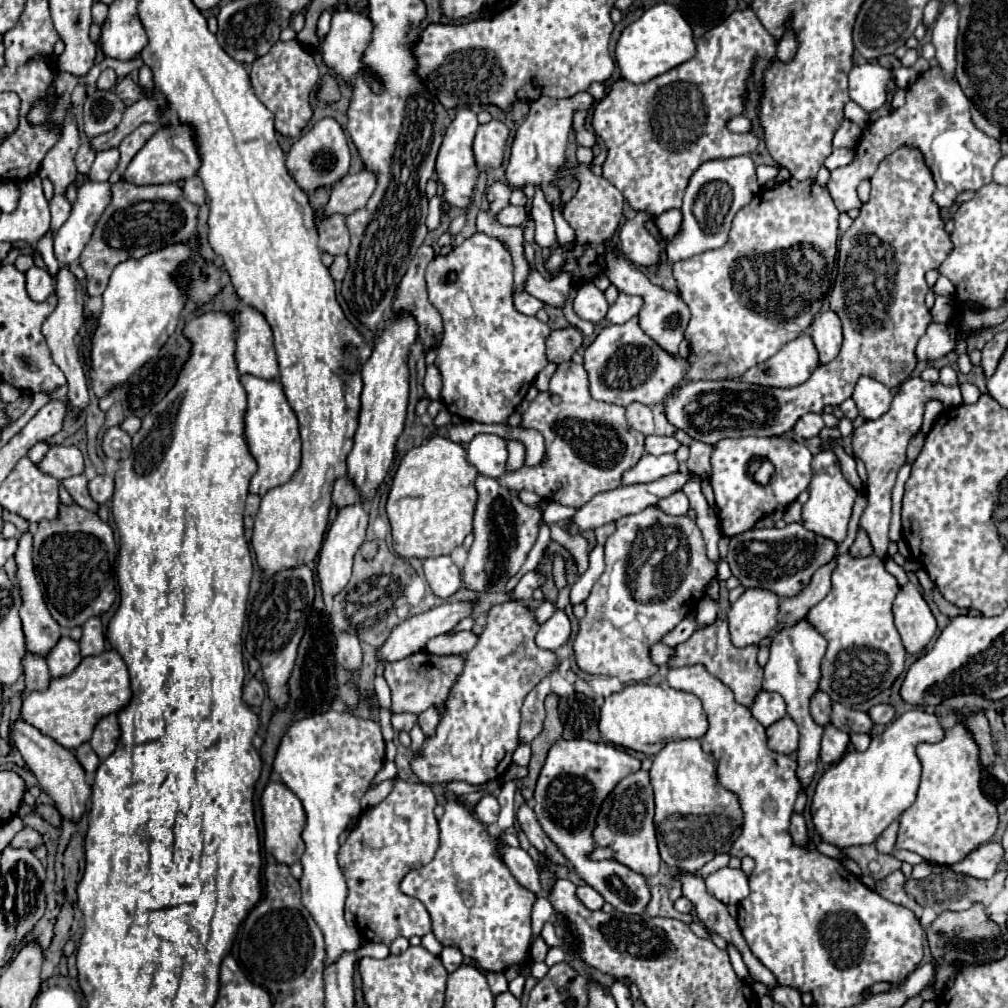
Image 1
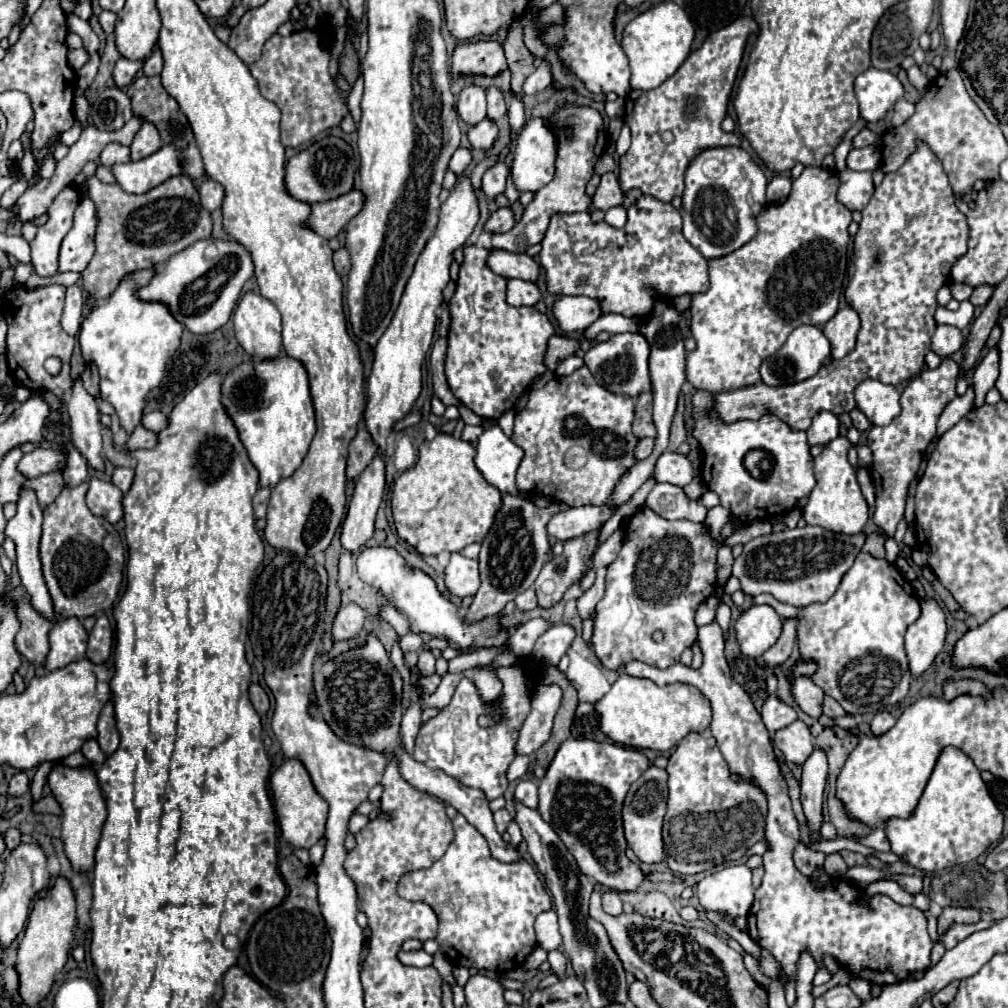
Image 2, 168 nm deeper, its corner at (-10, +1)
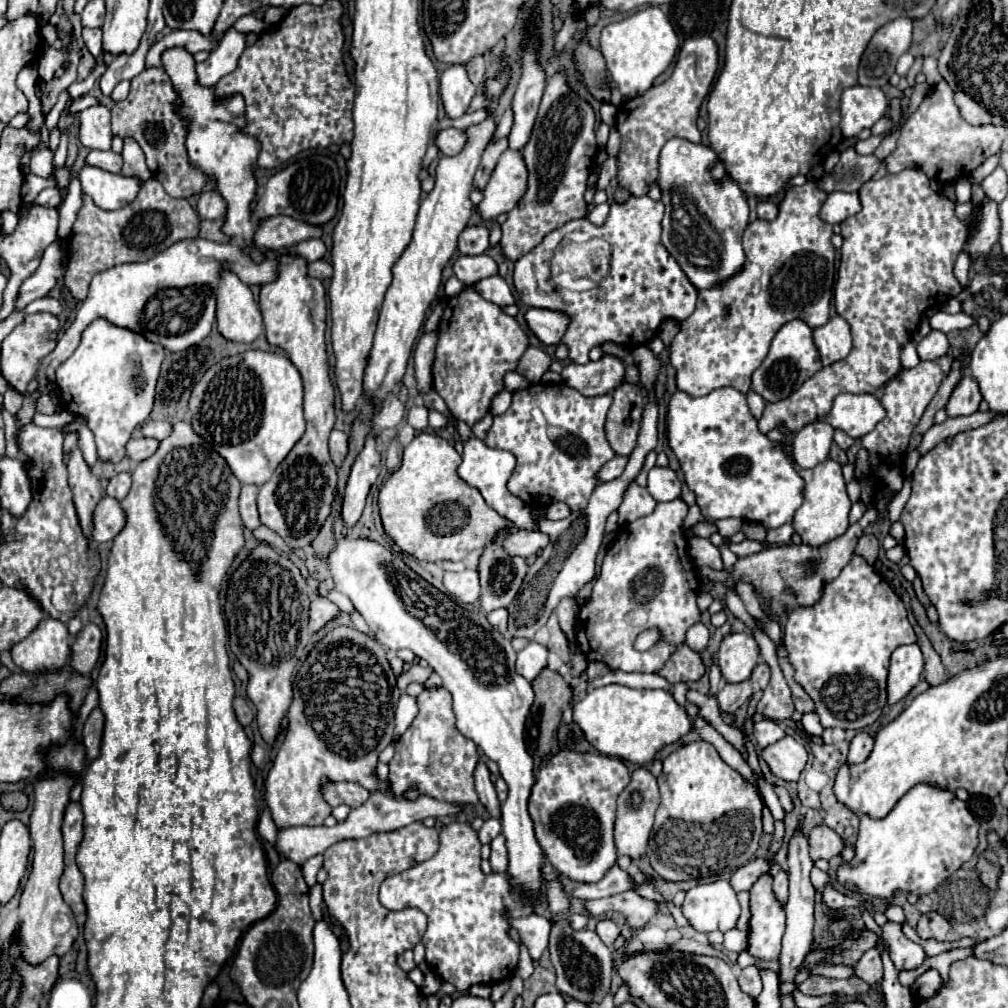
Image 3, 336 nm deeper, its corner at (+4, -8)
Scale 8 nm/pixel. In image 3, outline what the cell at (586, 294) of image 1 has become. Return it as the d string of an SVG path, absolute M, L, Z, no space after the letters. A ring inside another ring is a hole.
M529 309L525 321L543 345L557 345L565 333L565 317L561 313L549 313L549 309Z

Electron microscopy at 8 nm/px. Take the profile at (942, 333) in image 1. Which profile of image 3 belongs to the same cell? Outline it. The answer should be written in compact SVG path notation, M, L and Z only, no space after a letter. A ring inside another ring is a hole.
M931 331L927 337L923 337L919 341L917 351L919 351L919 357L923 361L931 361L931 359L937 359L937 357L943 357L949 351L949 341L947 341L945 333Z

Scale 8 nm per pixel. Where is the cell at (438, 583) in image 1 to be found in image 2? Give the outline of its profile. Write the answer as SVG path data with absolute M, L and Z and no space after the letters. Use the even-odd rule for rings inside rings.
M451 554L451 560L445 568L445 586L457 598L473 596L479 590L477 560L465 558L461 554Z

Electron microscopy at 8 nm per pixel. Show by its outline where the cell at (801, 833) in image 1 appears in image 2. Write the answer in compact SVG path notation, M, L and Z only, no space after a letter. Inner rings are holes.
M799 842L797 848L795 848L795 854L793 854L793 860L795 860L795 866L805 874L805 876L811 876L815 870L823 868L825 866L825 858L827 854L807 846L805 842Z

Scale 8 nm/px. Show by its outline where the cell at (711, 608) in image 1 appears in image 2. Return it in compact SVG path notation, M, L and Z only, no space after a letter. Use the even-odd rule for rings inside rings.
M711 622L707 626L699 628L699 644L703 650L703 664L699 670L687 670L687 668L667 668L667 670L659 670L653 668L649 664L643 662L631 662L627 666L623 666L619 672L625 672L629 676L637 676L637 678L647 678L653 680L659 686L665 684L691 684L695 686L709 702L713 708L713 722L711 722L711 734L717 740L717 746L725 758L725 762L729 764L729 770L737 776L741 776L743 780L755 784L757 788L761 788L761 792L767 796L769 802L769 812L767 812L767 824L765 824L765 842L767 842L767 852L763 854L763 868L765 868L765 876L761 886L755 892L755 902L749 910L747 916L747 932L749 936L763 948L767 948L783 966L787 976L795 976L797 974L797 962L801 958L803 952L809 952L815 962L817 968L825 968L823 964L823 956L831 954L835 958L835 962L841 968L847 968L851 972L851 976L855 978L863 978L869 980L873 984L887 984L887 978L907 978L911 976L915 970L927 970L931 966L929 954L931 954L931 944L933 940L929 938L927 932L927 918L921 910L917 910L915 906L901 906L897 902L893 902L889 896L883 894L875 894L875 896L867 896L863 888L859 888L853 880L847 878L831 878L825 886L815 886L811 876L803 876L795 862L793 862L793 850L799 842L799 824L797 818L793 814L791 808L791 796L789 796L789 784L781 772L781 762L775 754L775 748L771 744L769 738L769 730L765 728L759 712L755 710L749 694L733 680L731 676L731 668L729 662L723 654L723 630L717 622Z

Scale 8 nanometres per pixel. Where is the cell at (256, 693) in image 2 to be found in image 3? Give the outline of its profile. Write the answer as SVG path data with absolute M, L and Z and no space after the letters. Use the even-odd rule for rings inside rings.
M235 697L233 709L235 709L237 721L239 721L241 725L249 725L249 723L253 721L253 711L251 711L251 707L247 705L247 701L245 701L243 697Z

